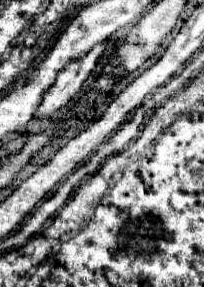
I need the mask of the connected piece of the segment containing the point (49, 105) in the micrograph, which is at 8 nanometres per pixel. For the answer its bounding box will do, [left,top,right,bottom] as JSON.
[35,43,105,119]

